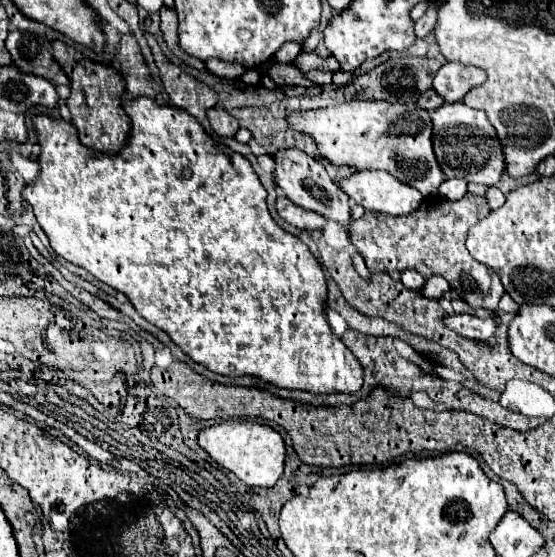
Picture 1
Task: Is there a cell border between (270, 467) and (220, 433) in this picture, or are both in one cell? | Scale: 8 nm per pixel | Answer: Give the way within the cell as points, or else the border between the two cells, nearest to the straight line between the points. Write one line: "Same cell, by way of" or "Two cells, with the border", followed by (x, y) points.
Same cell, by way of (243, 448)

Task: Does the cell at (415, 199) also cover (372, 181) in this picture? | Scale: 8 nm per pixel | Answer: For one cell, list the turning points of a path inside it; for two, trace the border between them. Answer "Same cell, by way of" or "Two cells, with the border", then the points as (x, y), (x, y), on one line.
Same cell, by way of (392, 196)

